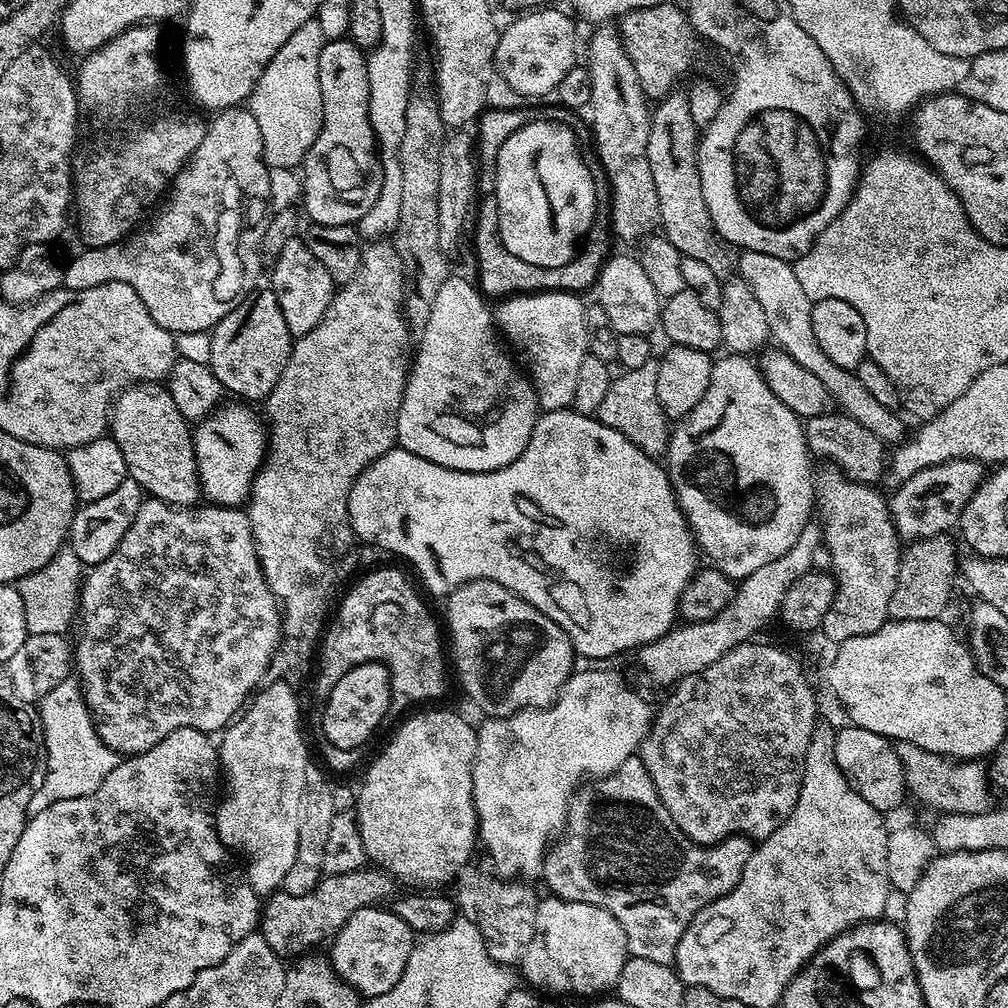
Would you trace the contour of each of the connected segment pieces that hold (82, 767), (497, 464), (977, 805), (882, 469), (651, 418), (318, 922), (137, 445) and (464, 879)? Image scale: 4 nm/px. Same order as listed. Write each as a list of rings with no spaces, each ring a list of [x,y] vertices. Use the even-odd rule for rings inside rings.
[[[67,678],[58,682],[54,690],[40,699],[38,705],[40,729],[42,732],[56,732],[56,748],[64,748],[64,797],[86,796],[96,790],[114,770],[118,763],[118,754],[110,750],[102,742],[102,738],[96,732],[96,727],[92,724],[91,719],[83,715],[76,716],[72,708],[67,708],[64,704],[83,705],[84,695],[80,693],[79,683],[75,679]],[[52,704],[56,704],[52,708]]]
[[[449,274],[446,282],[442,282],[442,290],[438,290],[438,298],[434,298],[430,322],[426,322],[424,331],[418,336],[420,353],[417,356],[415,353],[408,381],[404,383],[396,442],[410,454],[425,456],[430,462],[450,470],[493,472],[514,462],[514,458],[526,450],[526,442],[530,442],[530,434],[541,407],[531,379],[521,371],[511,355],[508,357],[500,349],[497,329],[490,323],[489,317],[488,320],[484,317],[489,301],[479,287],[469,280]]]
[[[901,742],[896,744],[896,753],[902,762],[907,791],[922,803],[937,808],[937,813],[982,814],[993,807],[994,788],[989,783],[989,769],[980,760],[954,760]]]
[[[827,412],[805,421],[805,436],[809,453],[828,459],[845,475],[860,483],[876,484],[887,473],[888,448],[873,431],[841,412]]]
[[[651,358],[638,369],[621,371],[613,379],[610,390],[606,390],[598,419],[618,430],[618,434],[626,434],[626,438],[630,438],[630,442],[634,442],[634,446],[641,448],[647,456],[660,458],[667,453],[670,421],[662,410],[662,402],[658,402],[658,363],[655,359]]]
[[[365,866],[350,874],[323,875],[310,894],[286,894],[277,890],[267,897],[258,925],[259,935],[266,938],[270,950],[281,958],[299,958],[311,953],[320,943],[331,941],[350,922],[358,910],[380,906],[397,891],[397,881],[383,868]]]
[[[163,383],[134,384],[124,389],[110,409],[110,435],[126,458],[129,477],[151,499],[177,506],[192,506],[201,499],[190,424],[178,414],[178,406]]]
[[[468,863],[454,881],[454,903],[459,915],[469,919],[481,931],[489,956],[498,964],[505,966],[519,965],[524,957],[530,938],[534,938],[534,922],[538,895],[531,888],[531,883],[521,882],[516,878],[501,878],[495,874],[475,868],[475,863]]]

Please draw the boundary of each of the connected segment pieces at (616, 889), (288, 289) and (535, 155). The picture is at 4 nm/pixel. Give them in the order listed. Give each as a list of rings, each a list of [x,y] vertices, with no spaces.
[[[633,758],[622,762],[622,766],[618,766],[618,770],[614,770],[608,776],[585,782],[576,789],[572,800],[568,803],[568,823],[565,824],[564,831],[559,839],[549,847],[548,855],[544,858],[542,881],[544,880],[545,886],[549,888],[547,891],[560,900],[586,902],[590,906],[602,906],[602,910],[614,914],[614,918],[618,918],[618,926],[622,926],[622,930],[626,934],[629,957],[650,958],[650,962],[662,962],[672,966],[676,963],[678,942],[682,938],[686,926],[694,918],[694,914],[698,914],[698,910],[702,910],[710,902],[722,898],[727,892],[734,890],[734,886],[738,886],[738,882],[742,878],[742,870],[746,870],[746,862],[750,862],[753,847],[753,841],[749,840],[747,836],[731,836],[717,844],[694,843],[690,837],[682,834],[682,830],[678,830],[674,818],[670,818],[670,810],[666,810],[646,766],[638,758]]]
[[[293,238],[282,246],[282,250],[274,257],[272,281],[270,287],[278,298],[278,306],[282,306],[282,318],[286,318],[286,326],[294,338],[305,336],[318,322],[322,322],[322,314],[330,306],[334,295],[334,285],[326,266],[310,254],[303,239]]]
[[[535,120],[510,134],[510,138],[502,142],[502,150],[498,150],[494,195],[500,215],[500,241],[510,254],[522,258],[522,262],[530,262],[530,266],[566,266],[566,262],[576,257],[578,245],[587,237],[592,220],[598,214],[596,184],[576,145],[575,134],[564,124]]]

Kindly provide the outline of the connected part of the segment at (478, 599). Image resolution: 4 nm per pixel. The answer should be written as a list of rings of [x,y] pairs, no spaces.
[[[471,580],[468,584],[458,586],[449,592],[446,597],[448,603],[448,628],[446,624],[446,636],[452,639],[452,648],[450,644],[450,656],[456,659],[456,672],[460,675],[460,684],[464,687],[464,692],[481,708],[485,713],[485,717],[493,716],[509,716],[515,712],[520,712],[524,708],[544,708],[548,704],[553,704],[557,694],[562,690],[564,683],[568,681],[568,677],[574,671],[574,653],[572,651],[572,643],[570,638],[562,630],[562,626],[558,626],[558,622],[554,622],[550,618],[546,618],[546,614],[542,614],[542,610],[534,610],[534,606],[530,606],[530,602],[526,602],[518,594],[514,594],[510,590],[506,590],[506,586],[498,586],[498,582],[490,582],[489,580]]]

